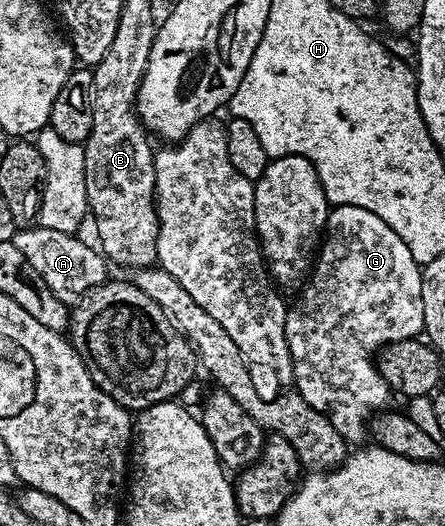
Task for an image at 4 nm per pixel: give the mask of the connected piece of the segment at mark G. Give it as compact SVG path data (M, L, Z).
M338 205L328 210L328 222L324 224L322 240L318 246L312 271L308 274L302 288L296 295L296 302L293 305L291 302L287 306L288 314L284 320L284 334L286 335L286 343L292 360L290 376L296 380L296 385L294 385L295 392L300 393L302 399L306 399L306 403L310 403L310 407L314 407L314 411L326 415L326 419L330 419L330 423L334 423L334 431L338 431L338 435L342 435L345 441L349 443L360 441L363 437L366 437L366 422L377 411L383 410L387 406L384 404L387 403L388 397L390 398L388 384L386 379L382 379L382 375L376 370L374 358L385 345L395 341L405 341L411 337L419 338L424 333L422 266L414 259L414 255L410 255L410 247L406 247L406 243L402 243L402 239L398 239L398 235L394 235L391 227L386 223L382 223L382 219L378 219L378 215L374 215L374 211L366 211L366 207Z

